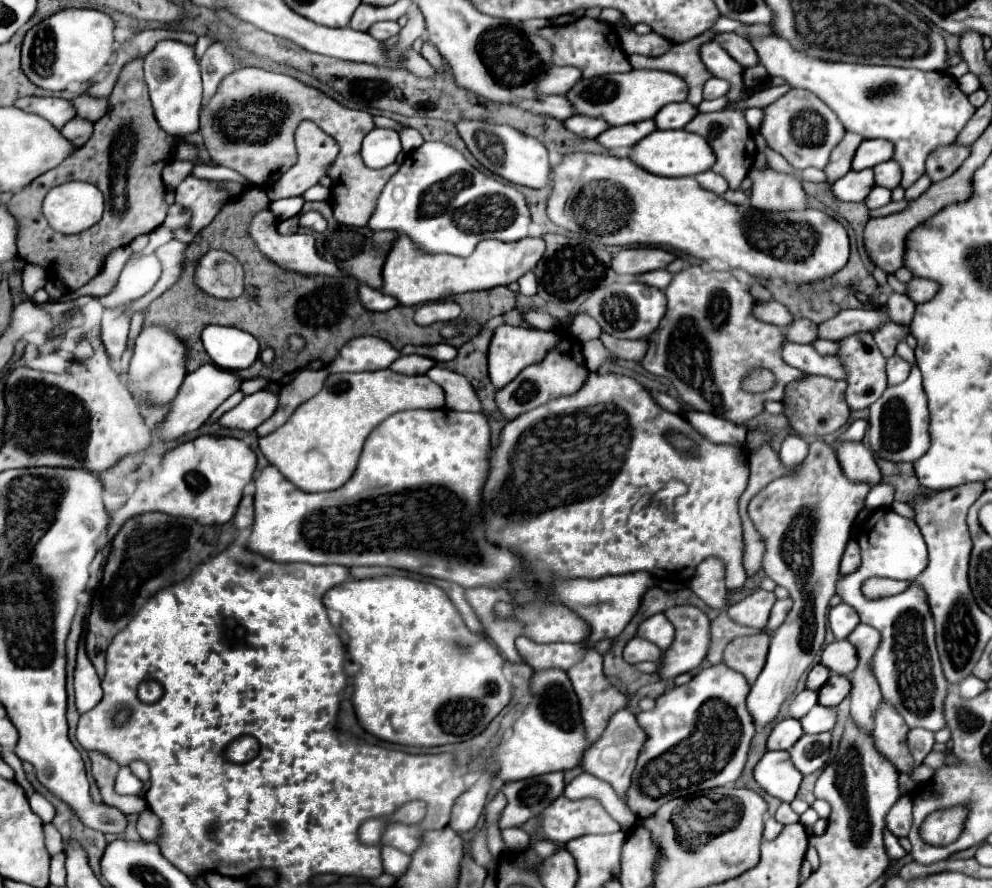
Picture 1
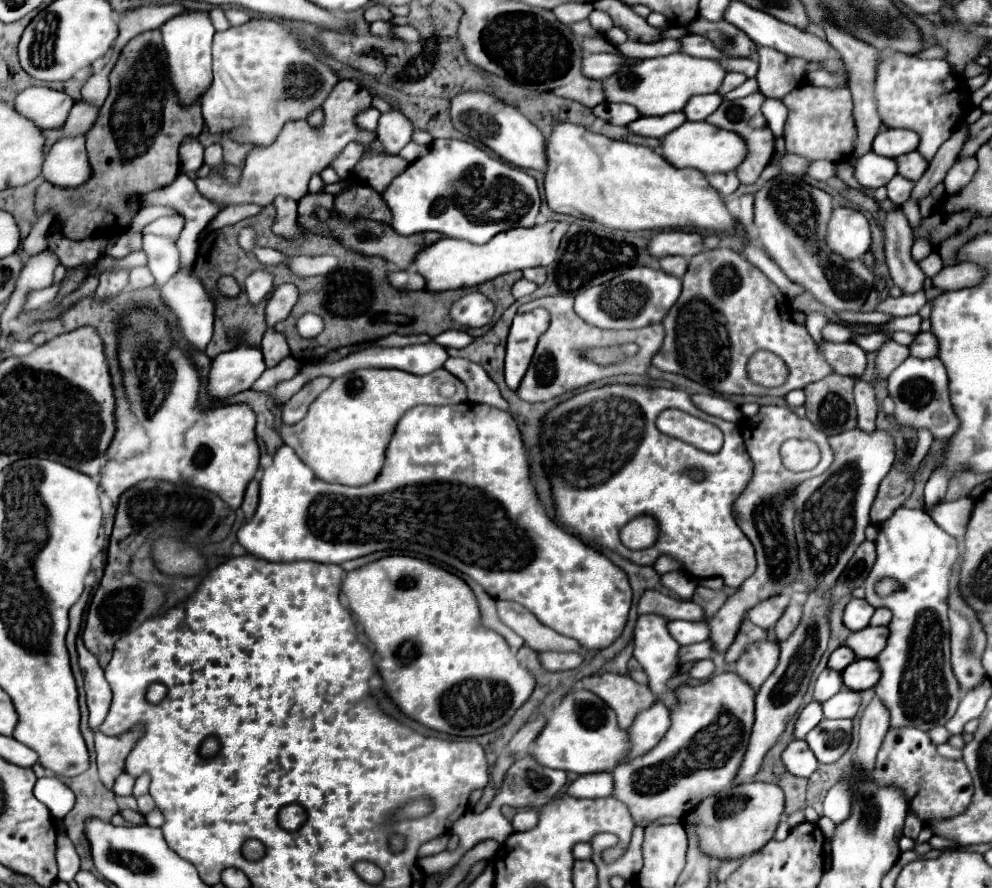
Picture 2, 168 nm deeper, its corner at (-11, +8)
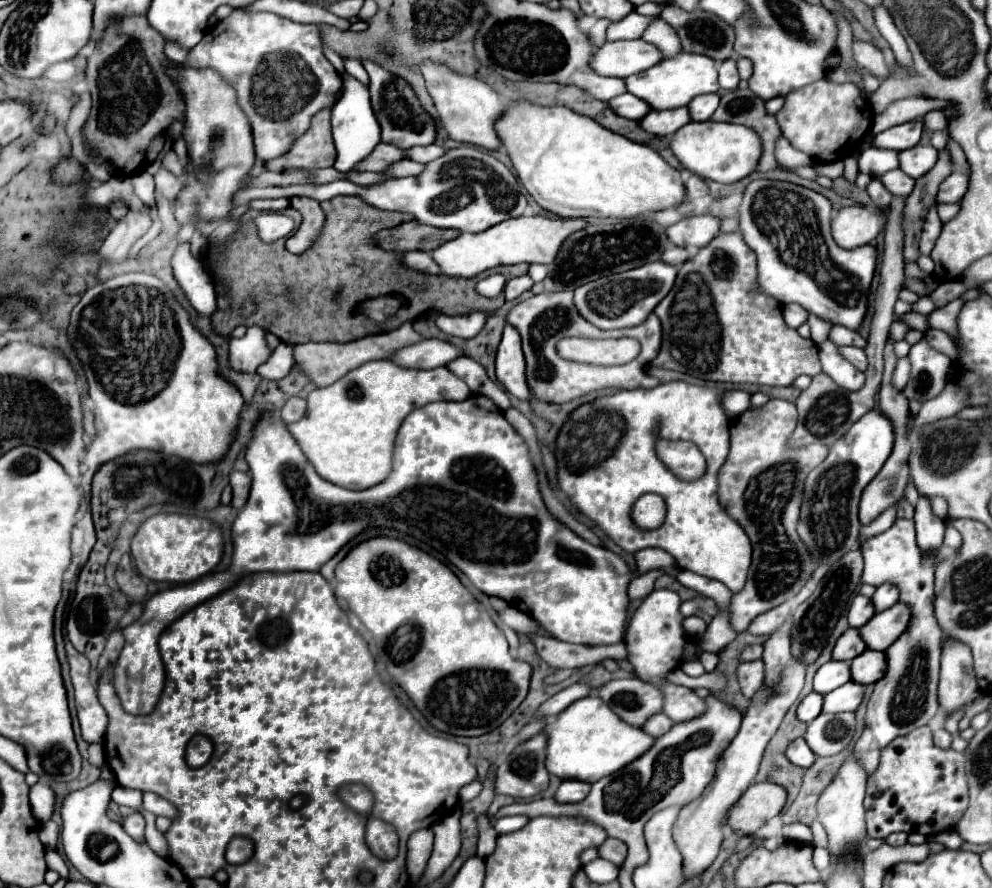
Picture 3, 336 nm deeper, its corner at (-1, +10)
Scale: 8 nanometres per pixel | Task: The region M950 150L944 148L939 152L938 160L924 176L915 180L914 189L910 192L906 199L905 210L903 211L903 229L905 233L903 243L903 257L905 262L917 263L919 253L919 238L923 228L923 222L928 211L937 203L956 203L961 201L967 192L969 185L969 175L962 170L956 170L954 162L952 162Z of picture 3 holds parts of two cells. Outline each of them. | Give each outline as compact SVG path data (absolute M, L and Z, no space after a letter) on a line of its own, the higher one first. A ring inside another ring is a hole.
M944 148L939 152L938 160L924 176L915 180L914 189L906 199L903 211L903 229L905 233L903 243L903 257L905 262L917 263L919 253L919 238L923 222L928 211L937 204L936 197L940 183L956 170L952 162L950 150Z
M962 170L952 171L939 186L939 192L936 197L937 203L956 203L961 201L967 192L969 185L969 175Z

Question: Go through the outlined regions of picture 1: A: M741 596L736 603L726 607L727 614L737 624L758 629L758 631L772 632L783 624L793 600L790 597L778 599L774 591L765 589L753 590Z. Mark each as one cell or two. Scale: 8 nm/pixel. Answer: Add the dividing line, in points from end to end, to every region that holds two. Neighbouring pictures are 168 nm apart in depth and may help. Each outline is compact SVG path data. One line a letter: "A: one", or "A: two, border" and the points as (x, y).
A: two, border (777, 598), (770, 609), (765, 627), (766, 630)

